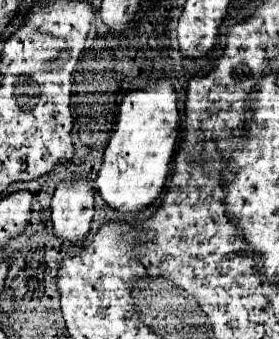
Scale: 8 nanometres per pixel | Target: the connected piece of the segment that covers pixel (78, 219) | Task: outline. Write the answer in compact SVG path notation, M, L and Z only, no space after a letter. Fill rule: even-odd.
M61 181L51 201L51 221L55 237L67 247L81 247L93 219L93 187L89 181Z

